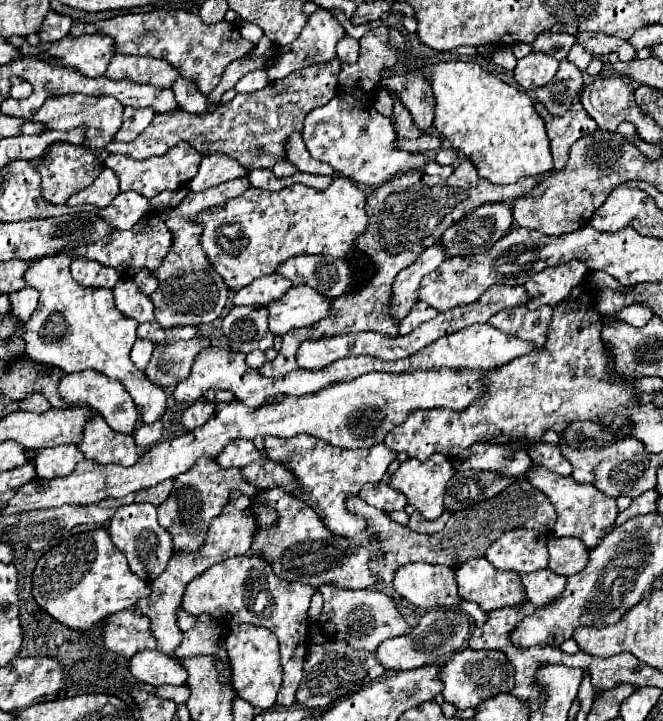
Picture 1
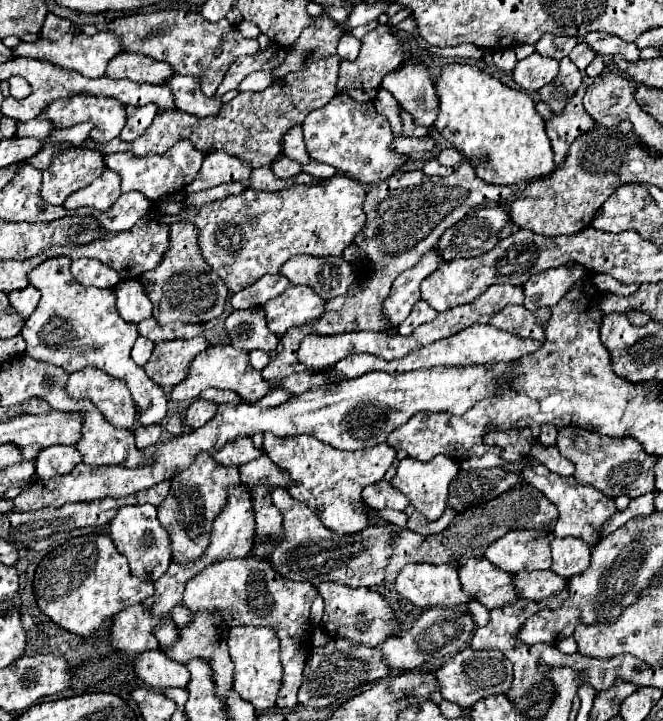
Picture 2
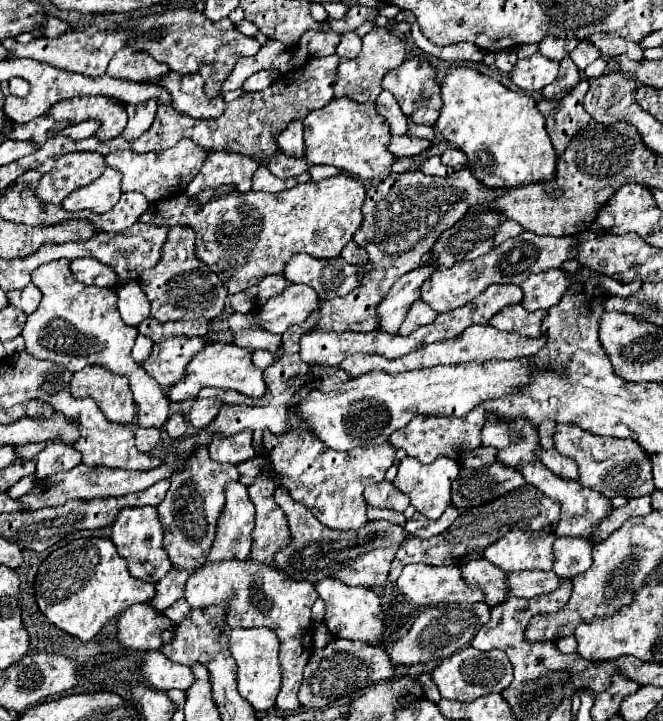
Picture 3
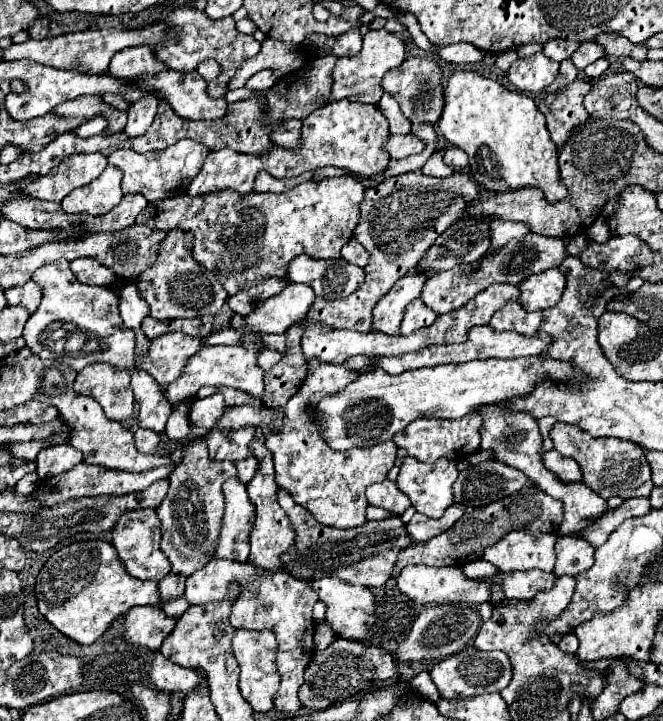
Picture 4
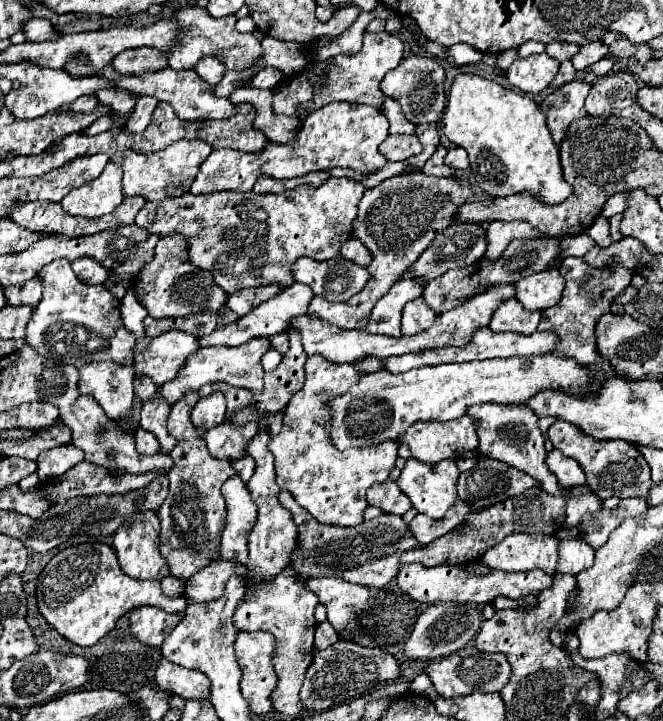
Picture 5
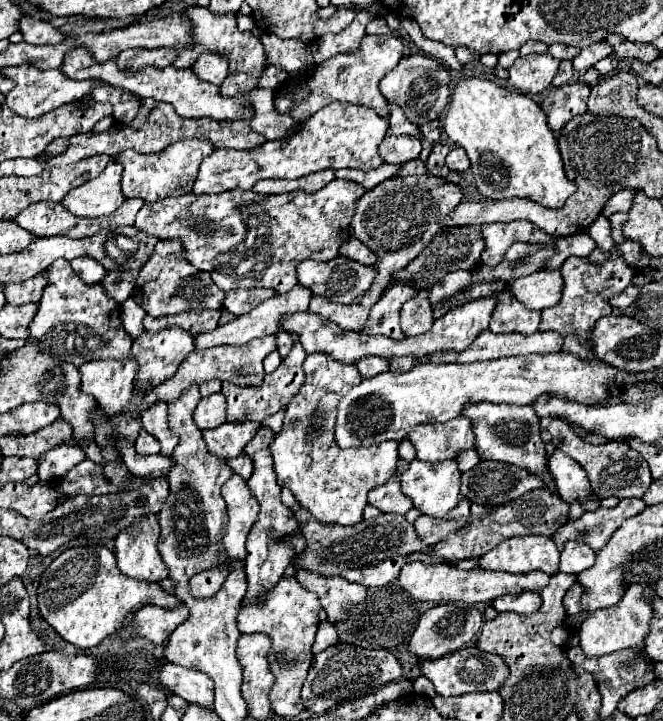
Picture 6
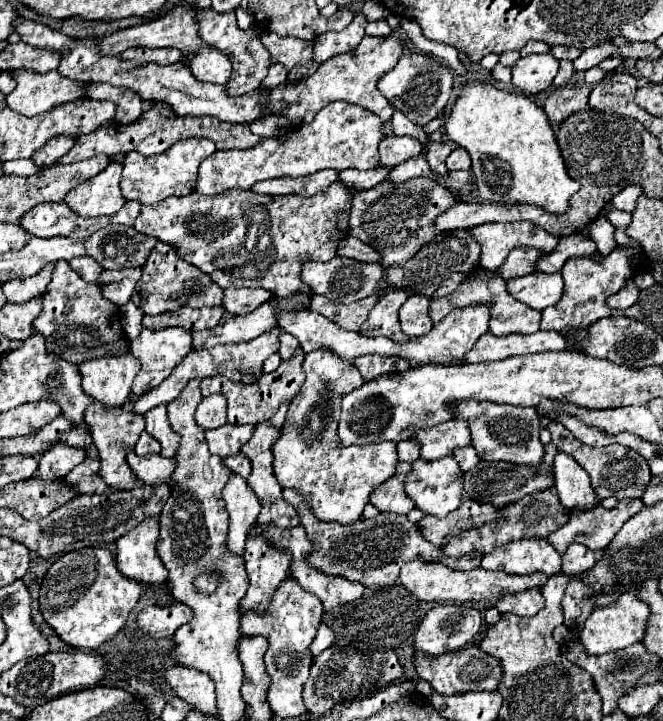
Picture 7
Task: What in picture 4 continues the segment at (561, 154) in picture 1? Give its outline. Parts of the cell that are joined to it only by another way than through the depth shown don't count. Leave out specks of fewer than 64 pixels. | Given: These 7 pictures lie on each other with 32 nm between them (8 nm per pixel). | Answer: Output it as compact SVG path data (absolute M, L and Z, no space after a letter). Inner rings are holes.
M576 80L574 84L568 84L566 90L560 90L556 94L546 96L538 108L546 116L546 126L552 136L552 142L562 148L562 142L570 136L570 130L588 118L582 102L584 96L590 90L590 82Z

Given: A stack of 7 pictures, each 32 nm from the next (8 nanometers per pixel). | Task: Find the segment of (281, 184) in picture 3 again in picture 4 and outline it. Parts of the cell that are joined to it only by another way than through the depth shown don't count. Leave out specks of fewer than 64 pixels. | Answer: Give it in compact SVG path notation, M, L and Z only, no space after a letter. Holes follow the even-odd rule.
M258 174L256 182L254 182L254 192L286 192L290 188L294 188L296 184L302 184L302 182L308 182L308 180L314 180L314 174L302 174L298 178L290 178L290 180L276 180L274 176L270 174Z

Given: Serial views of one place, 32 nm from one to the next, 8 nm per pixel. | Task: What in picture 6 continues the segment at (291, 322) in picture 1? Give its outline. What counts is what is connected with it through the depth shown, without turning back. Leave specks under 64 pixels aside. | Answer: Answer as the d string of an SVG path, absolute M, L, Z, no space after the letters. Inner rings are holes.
M296 286L294 290L290 290L290 294L278 294L278 296L272 296L270 300L262 302L258 308L254 308L250 314L244 314L244 316L238 316L226 324L220 324L218 328L214 328L212 332L202 332L202 334L196 334L194 336L194 344L198 350L204 350L204 348L212 348L212 346L220 346L220 344L232 344L232 346L240 346L240 344L246 344L248 340L252 338L258 338L258 336L264 336L264 334L272 334L272 332L278 332L282 326L280 326L280 320L282 316L286 314L294 314L294 312L304 312L308 310L308 304L310 304L310 298L312 298L312 292L304 286Z

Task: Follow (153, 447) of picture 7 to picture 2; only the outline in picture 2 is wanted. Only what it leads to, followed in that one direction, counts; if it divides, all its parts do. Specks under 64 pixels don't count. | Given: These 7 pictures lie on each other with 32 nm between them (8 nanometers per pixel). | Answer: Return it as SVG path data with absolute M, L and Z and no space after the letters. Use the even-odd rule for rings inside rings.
M138 426L134 436L136 436L136 446L138 450L144 450L144 448L150 448L154 446L158 440L160 440L160 434L162 434L162 426Z

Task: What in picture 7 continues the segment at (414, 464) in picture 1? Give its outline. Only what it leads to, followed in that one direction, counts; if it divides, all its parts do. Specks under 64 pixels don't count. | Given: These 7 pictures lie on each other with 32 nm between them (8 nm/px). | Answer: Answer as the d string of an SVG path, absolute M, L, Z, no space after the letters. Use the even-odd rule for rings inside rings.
M452 456L438 460L416 460L412 466L414 466L412 472L406 476L406 494L414 500L416 508L424 510L426 514L444 518L448 512L460 506L464 494L464 482L462 482L464 474Z

